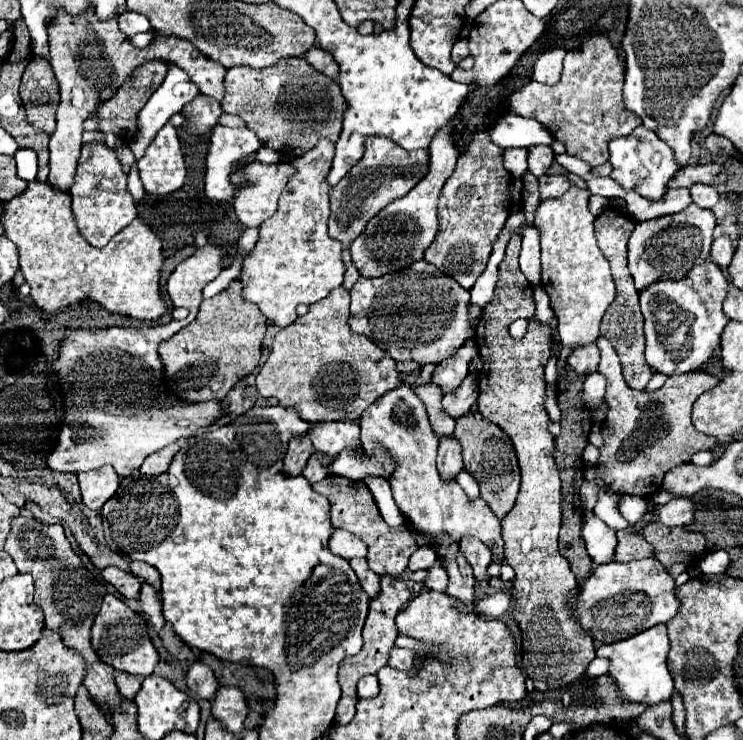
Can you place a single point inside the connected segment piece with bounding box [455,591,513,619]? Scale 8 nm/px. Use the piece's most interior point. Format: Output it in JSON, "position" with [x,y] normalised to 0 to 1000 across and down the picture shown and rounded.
{"position":[664,819]}

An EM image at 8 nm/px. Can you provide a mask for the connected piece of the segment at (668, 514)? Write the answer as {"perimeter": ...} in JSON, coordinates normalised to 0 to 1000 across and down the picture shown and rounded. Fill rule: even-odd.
{"perimeter":[[[911,672],[884,691],[887,704],[898,712],[922,712],[933,704],[933,680],[925,672]]]}

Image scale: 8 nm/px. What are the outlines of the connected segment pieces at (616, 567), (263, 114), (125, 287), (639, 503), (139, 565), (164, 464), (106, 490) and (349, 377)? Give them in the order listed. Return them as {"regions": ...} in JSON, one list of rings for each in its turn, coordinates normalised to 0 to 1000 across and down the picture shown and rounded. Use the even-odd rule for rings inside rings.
{"regions":[[[[860,755],[847,761],[822,758],[798,769],[795,780],[782,791],[777,831],[782,845],[798,858],[803,872],[847,864],[879,845],[898,842],[914,826],[908,804],[908,782],[884,755]]],[[[392,77],[362,93],[316,88],[306,96],[303,115],[300,150],[322,155],[332,172],[346,180],[349,191],[373,207],[397,207],[402,212],[421,201],[432,185],[445,191],[456,188],[467,136],[454,109],[421,93],[410,80]]],[[[42,245],[28,266],[7,274],[1,299],[7,301],[7,318],[26,336],[28,369],[61,431],[112,407],[128,407],[147,420],[190,434],[209,434],[225,423],[225,409],[214,393],[217,361],[222,353],[217,323],[186,293],[160,312],[144,334],[122,334],[101,304],[96,264],[71,255],[66,245]]],[[[849,669],[833,672],[833,691],[849,709],[855,709],[855,704],[860,704],[865,699],[865,693],[871,691],[873,682],[876,682],[876,674]]],[[[176,758],[174,766],[176,766],[176,774],[184,777],[187,782],[192,782],[195,788],[201,788],[201,791],[217,791],[214,774],[211,774],[209,766],[203,766],[203,764],[192,761],[192,758]]],[[[233,599],[233,601],[225,601],[225,604],[214,607],[211,612],[201,615],[195,620],[195,626],[190,628],[190,639],[195,639],[195,642],[225,639],[225,634],[227,634],[227,628],[230,628],[230,623],[233,623],[233,618],[236,618],[238,609],[241,609],[241,601]]],[[[136,631],[128,636],[106,639],[106,658],[112,669],[112,680],[120,688],[136,688],[144,674],[149,674],[160,658],[160,642],[152,631]]],[[[462,388],[421,409],[416,415],[416,423],[400,428],[394,439],[376,445],[362,485],[346,507],[346,528],[351,531],[351,536],[376,539],[378,550],[400,553],[416,572],[480,569],[502,542],[537,520],[540,515],[532,499],[532,488],[515,472],[502,466],[497,455],[483,455],[470,445],[470,393]]]]}

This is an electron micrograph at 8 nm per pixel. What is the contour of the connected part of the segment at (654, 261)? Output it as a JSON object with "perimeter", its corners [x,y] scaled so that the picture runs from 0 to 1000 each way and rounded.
{"perimeter":[[[930,274],[917,288],[857,301],[844,331],[847,369],[855,380],[855,391],[865,393],[884,380],[898,380],[898,377],[914,380],[935,358],[949,355],[960,328],[960,309],[962,309],[962,291],[952,282],[938,280],[935,274]]]}

